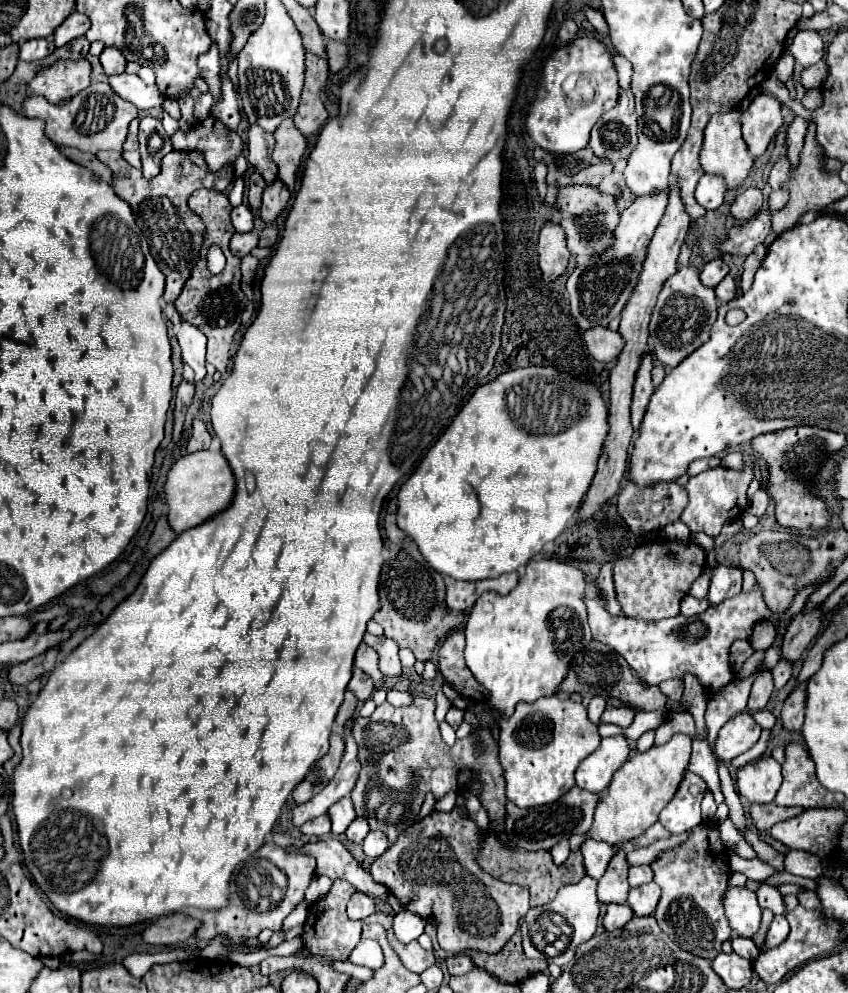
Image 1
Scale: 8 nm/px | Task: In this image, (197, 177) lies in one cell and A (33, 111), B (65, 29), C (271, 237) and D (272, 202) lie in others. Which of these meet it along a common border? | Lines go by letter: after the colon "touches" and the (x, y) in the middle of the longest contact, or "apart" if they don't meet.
A: touches (109, 150)
B: apart
C: apart
D: apart

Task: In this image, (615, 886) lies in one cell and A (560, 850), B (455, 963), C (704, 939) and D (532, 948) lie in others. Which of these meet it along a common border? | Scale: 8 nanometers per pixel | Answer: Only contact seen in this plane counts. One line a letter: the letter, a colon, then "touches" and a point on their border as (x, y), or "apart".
A: apart
B: apart
C: apart
D: touches (596, 892)

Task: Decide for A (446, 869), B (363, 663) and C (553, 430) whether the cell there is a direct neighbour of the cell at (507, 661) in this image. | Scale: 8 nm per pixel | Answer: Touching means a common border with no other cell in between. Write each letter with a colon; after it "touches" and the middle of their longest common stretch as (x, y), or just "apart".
A: apart
B: apart
C: touches (532, 558)

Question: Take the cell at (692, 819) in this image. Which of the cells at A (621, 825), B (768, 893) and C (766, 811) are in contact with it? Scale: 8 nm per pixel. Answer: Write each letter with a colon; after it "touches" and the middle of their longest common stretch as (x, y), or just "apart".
A: touches (672, 797)
B: apart
C: apart

